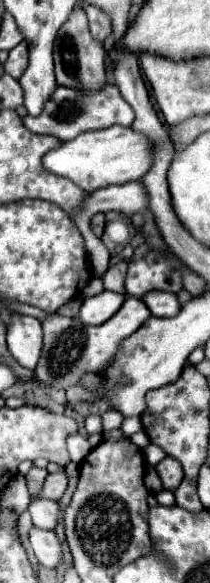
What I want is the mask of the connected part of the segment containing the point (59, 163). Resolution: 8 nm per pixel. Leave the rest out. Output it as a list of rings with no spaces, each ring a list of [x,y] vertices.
[[[108,127],[78,135],[76,139],[64,141],[60,147],[50,149],[42,157],[42,165],[48,173],[66,177],[90,193],[90,185],[96,185],[96,189],[100,189],[108,185],[124,185],[128,181],[138,181],[152,165],[152,147],[148,139],[140,137],[130,127]]]

